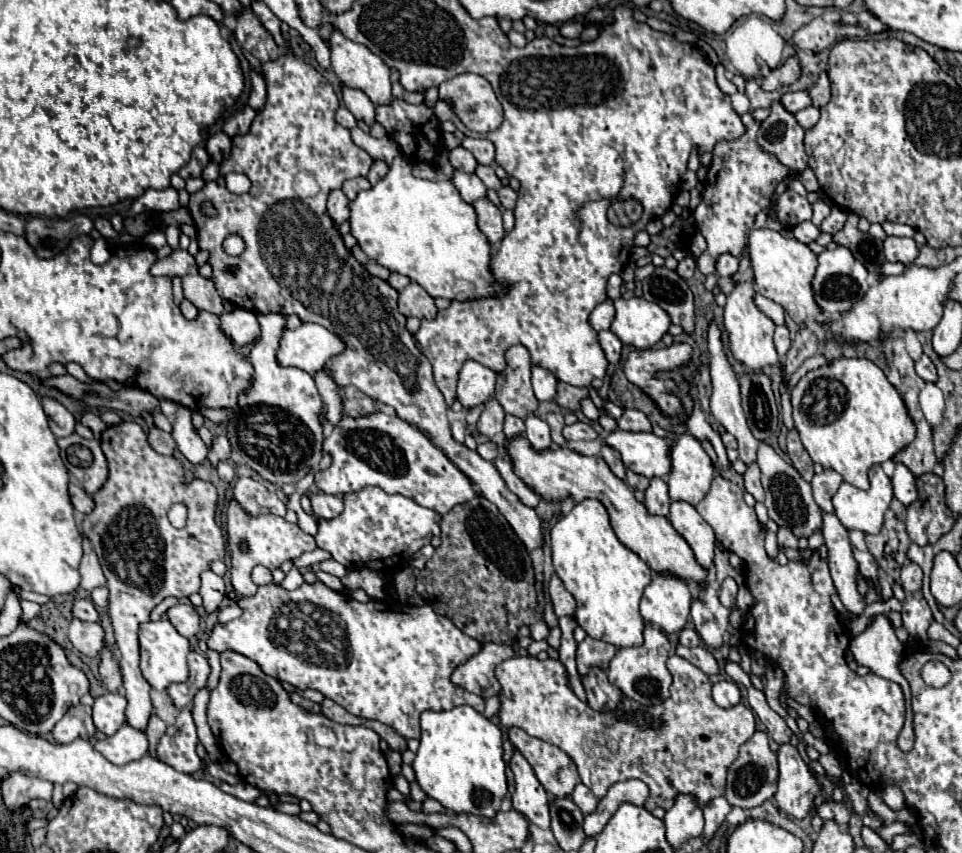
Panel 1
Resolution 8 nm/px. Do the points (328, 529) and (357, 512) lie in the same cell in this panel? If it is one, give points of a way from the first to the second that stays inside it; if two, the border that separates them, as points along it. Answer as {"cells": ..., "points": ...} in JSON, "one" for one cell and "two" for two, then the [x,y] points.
{"cells":"one","points":[[344,528]]}

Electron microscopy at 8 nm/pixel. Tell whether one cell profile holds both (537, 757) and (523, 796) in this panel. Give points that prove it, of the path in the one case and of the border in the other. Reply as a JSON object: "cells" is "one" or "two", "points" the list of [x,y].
{"cells":"two","points":[[515,749],[518,749],[518,752],[526,758],[531,769],[534,770],[538,782],[542,784],[550,796]]}

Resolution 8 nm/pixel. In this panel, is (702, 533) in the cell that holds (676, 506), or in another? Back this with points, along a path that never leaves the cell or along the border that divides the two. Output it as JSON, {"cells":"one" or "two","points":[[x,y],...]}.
{"cells":"one","points":[[680,519]]}

